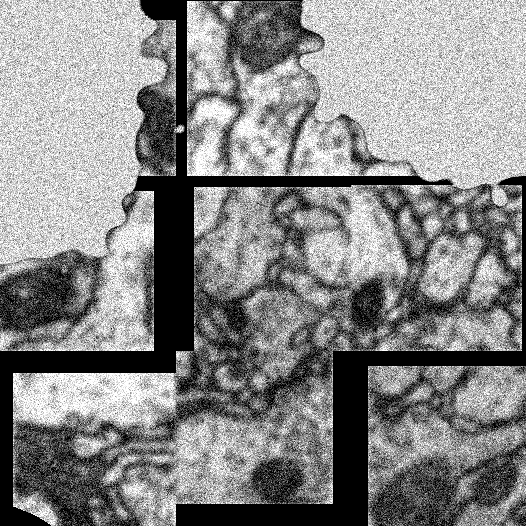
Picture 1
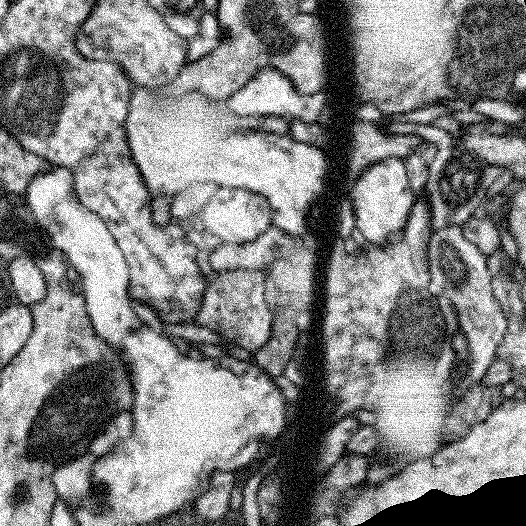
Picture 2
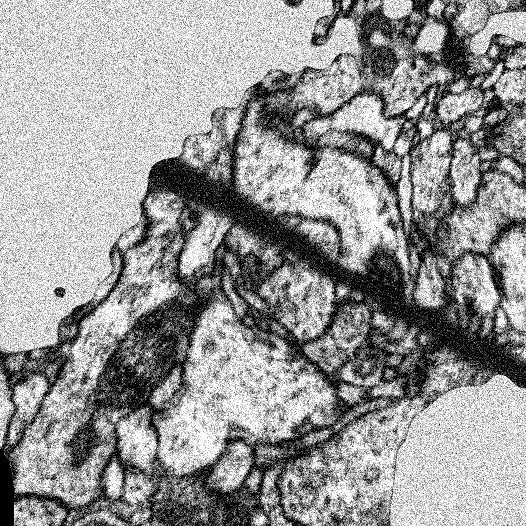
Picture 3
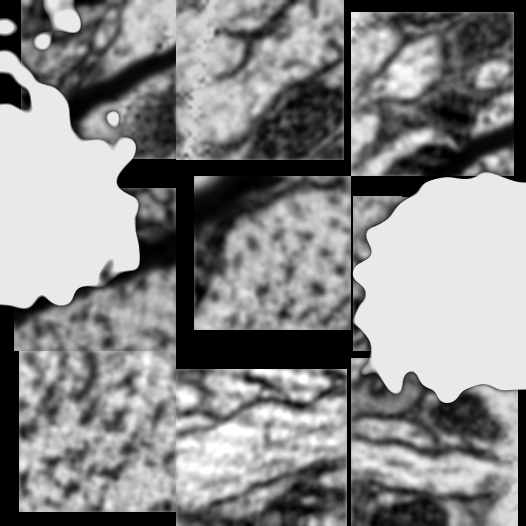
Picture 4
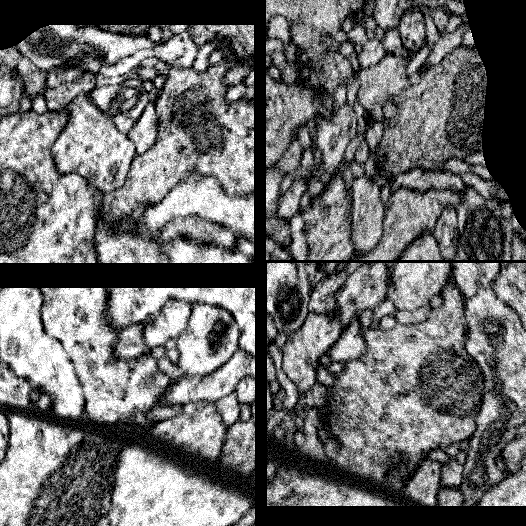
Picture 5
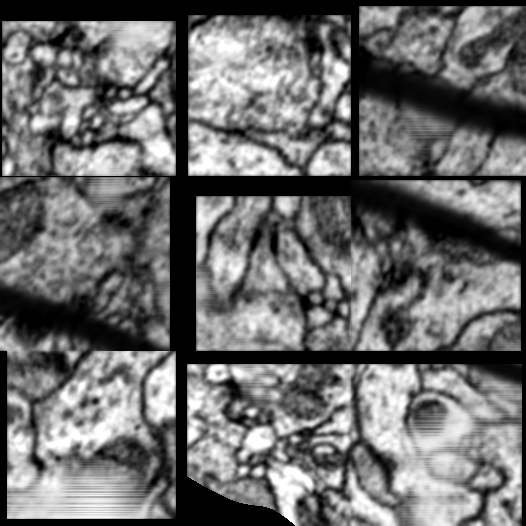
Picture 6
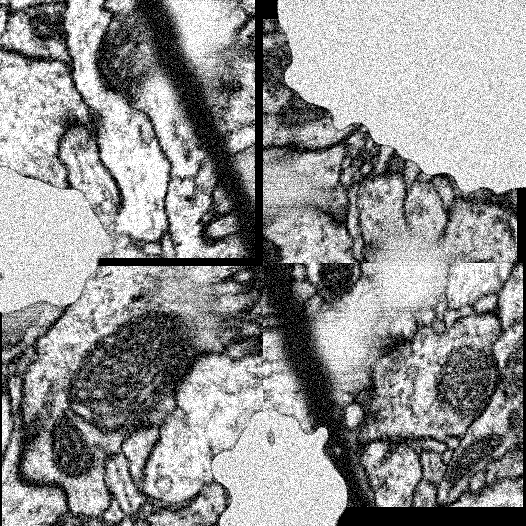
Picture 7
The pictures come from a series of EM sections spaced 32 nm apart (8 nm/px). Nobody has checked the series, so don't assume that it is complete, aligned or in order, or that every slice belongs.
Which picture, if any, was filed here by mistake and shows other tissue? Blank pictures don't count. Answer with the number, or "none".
4

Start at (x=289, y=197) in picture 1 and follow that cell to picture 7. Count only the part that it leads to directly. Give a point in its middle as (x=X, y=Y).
(x=228, y=224)

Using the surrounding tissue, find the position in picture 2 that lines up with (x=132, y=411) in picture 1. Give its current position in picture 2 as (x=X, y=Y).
(x=220, y=447)

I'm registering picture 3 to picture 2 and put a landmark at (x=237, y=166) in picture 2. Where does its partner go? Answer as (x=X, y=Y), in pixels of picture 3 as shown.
(x=326, y=191)

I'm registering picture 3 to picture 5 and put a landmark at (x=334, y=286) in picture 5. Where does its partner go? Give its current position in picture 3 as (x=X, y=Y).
(x=442, y=274)

